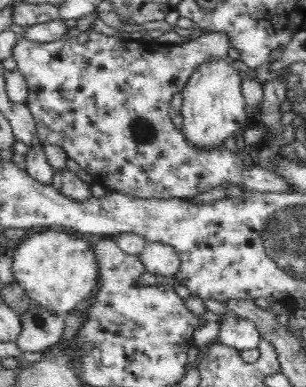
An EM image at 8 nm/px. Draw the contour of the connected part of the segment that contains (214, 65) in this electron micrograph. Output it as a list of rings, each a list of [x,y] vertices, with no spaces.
[[[223,57],[202,63],[193,71],[182,91],[181,131],[185,139],[199,149],[223,145],[227,137],[247,129],[246,101],[241,91],[243,78],[239,76],[239,70],[233,68],[228,61],[229,57]]]

